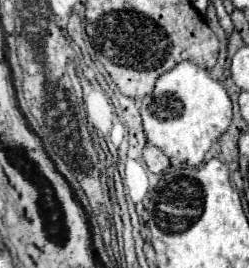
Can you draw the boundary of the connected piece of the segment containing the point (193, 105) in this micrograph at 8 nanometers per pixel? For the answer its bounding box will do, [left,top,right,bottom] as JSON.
[141,61,231,167]

